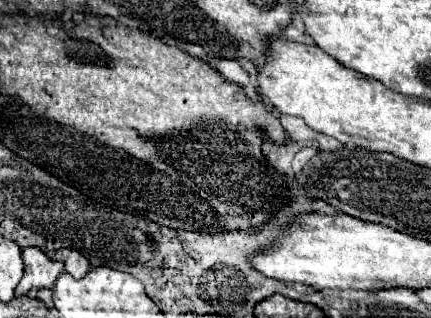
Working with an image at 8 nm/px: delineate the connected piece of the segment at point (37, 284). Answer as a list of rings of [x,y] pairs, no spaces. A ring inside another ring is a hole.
[[[24,248],[22,250],[24,260],[24,276],[16,286],[16,296],[40,290],[40,288],[52,288],[58,280],[58,276],[64,272],[64,264],[50,260],[42,250],[38,248]]]

